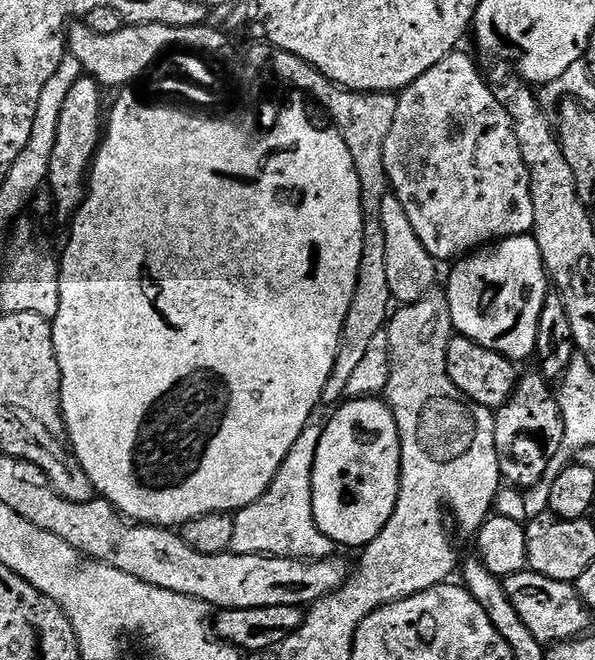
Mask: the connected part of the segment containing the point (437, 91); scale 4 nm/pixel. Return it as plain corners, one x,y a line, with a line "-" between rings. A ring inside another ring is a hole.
464,50
451,52
438,66
426,70
422,78
418,78
399,93
396,102
396,113
394,114
394,126
390,126
390,135
386,138
386,150
384,151
384,165
388,175
388,183
391,191
402,202
406,210
406,215
410,218
410,226
414,226
414,234
422,238
422,246
426,246
429,254
437,262
455,261
481,246
491,245
510,236
522,236
531,233
534,226
534,202
530,194
530,178
526,170
524,161
525,149
520,148
521,137
514,134
512,119
508,116
508,111
498,102
498,98
491,90
489,81
480,77
480,72
476,69
476,64
464,53

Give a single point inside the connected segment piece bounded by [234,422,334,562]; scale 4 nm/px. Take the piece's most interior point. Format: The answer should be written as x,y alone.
281,523

